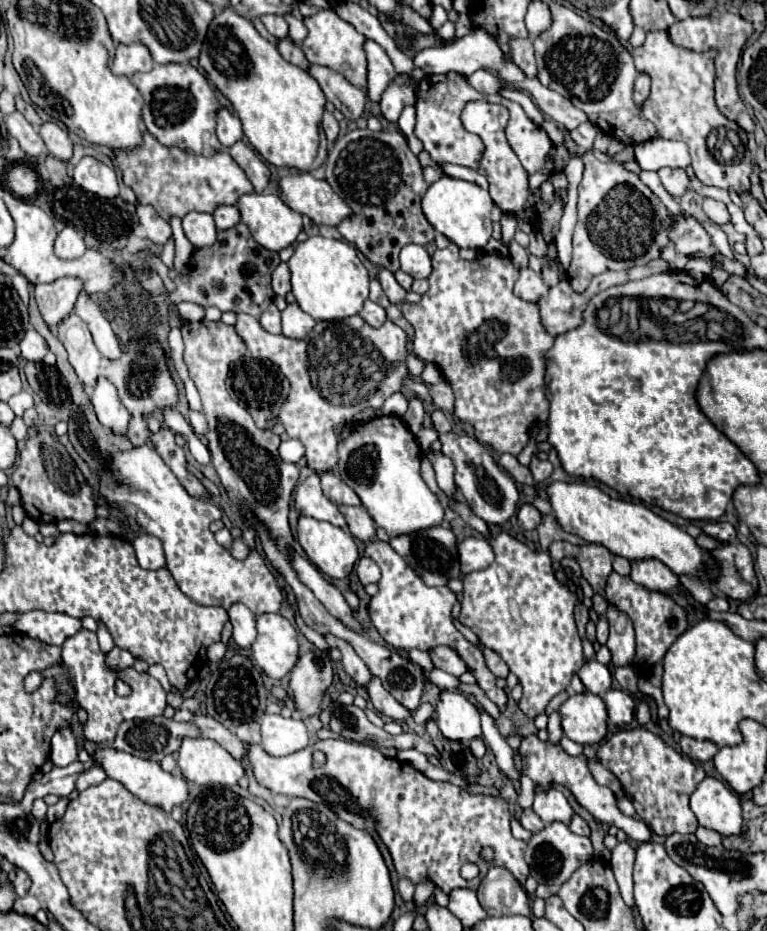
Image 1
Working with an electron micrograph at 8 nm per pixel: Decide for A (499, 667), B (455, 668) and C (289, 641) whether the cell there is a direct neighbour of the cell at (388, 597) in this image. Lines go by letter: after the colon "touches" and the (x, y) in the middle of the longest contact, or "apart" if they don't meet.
A: touches (484, 662)
B: touches (454, 650)
C: apart

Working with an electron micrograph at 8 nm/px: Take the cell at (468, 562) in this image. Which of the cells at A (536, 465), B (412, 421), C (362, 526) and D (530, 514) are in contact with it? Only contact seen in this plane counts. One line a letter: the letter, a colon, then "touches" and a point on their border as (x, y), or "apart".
A: apart
B: apart
C: apart
D: apart

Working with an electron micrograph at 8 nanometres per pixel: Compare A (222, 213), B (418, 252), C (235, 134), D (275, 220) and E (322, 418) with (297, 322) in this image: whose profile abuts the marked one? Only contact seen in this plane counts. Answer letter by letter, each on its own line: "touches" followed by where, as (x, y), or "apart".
A: apart
B: apart
C: apart
D: apart
E: touches (297, 338)

